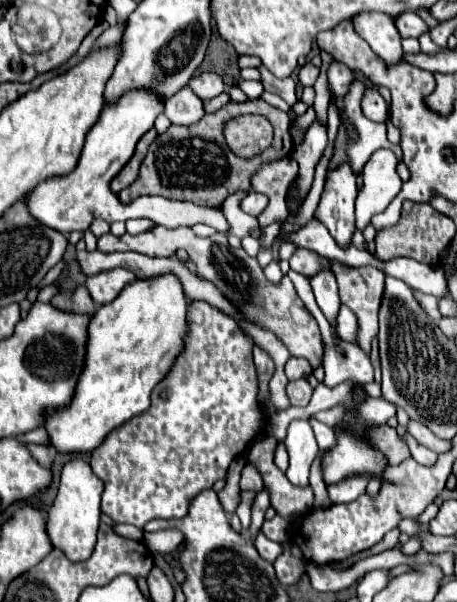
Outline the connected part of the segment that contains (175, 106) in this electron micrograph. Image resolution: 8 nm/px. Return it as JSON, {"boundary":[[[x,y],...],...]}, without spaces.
{"boundary":[[[183,87],[181,91],[177,91],[177,95],[173,95],[167,101],[165,115],[173,125],[187,125],[189,127],[205,115],[203,101],[197,95],[193,95],[193,91],[189,87]]]}

